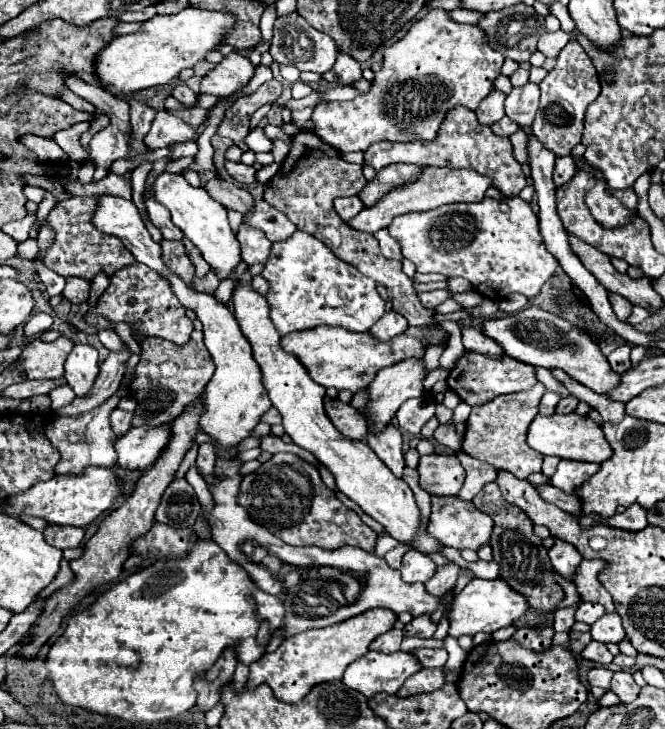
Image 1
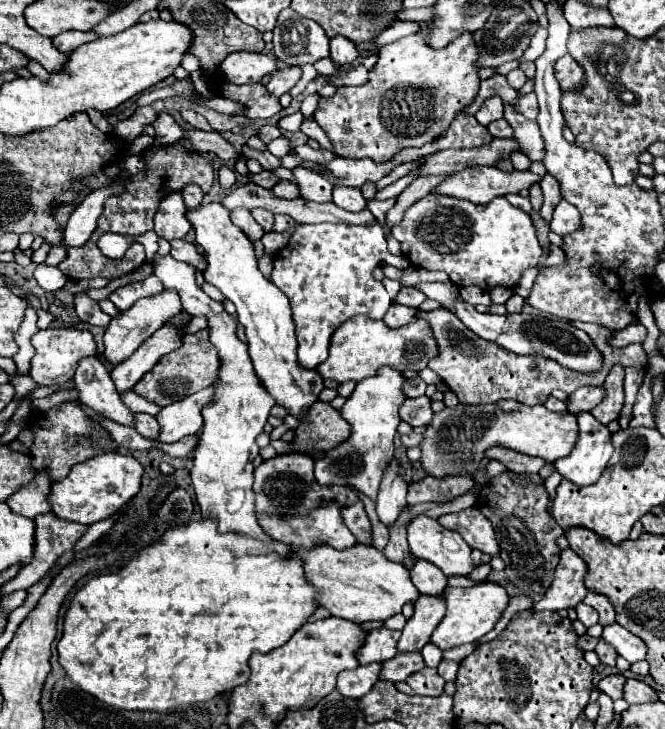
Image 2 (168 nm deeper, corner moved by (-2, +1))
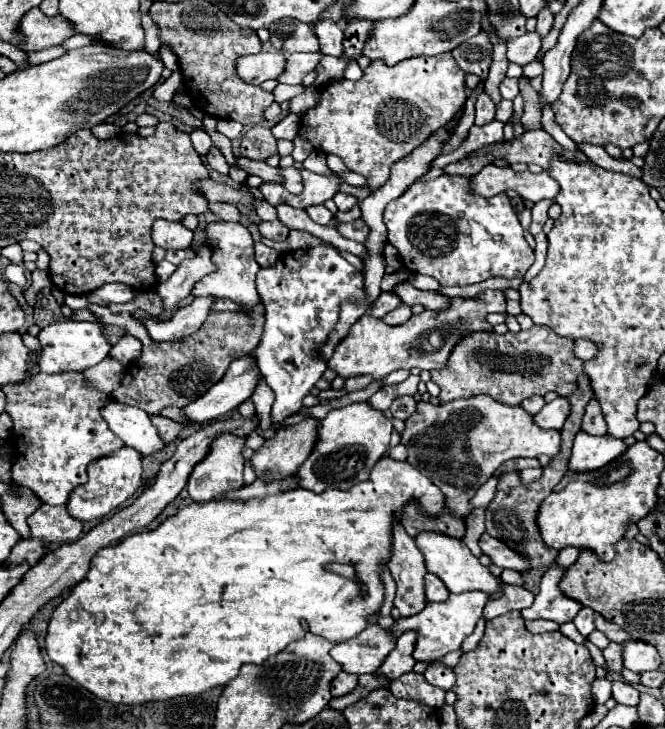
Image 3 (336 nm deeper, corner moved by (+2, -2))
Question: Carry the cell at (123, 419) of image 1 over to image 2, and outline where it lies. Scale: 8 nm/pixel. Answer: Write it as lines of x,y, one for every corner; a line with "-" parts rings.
136,413
134,415
134,429
146,437
146,439
152,439
152,435
156,435
158,427
156,427
156,419
152,415
146,415
146,413

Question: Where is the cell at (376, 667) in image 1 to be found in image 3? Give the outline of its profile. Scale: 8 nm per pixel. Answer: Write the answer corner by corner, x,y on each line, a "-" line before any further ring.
340,672
334,680
332,680
332,696
344,696
348,692
352,692
356,688
356,682
358,682
358,676
354,674
346,674
346,672

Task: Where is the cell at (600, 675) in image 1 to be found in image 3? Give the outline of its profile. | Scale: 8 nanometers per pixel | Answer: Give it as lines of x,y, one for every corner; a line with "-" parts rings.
612,682
612,698
618,704
626,704
626,706
638,706
640,702
640,692
638,688
634,688
628,682

